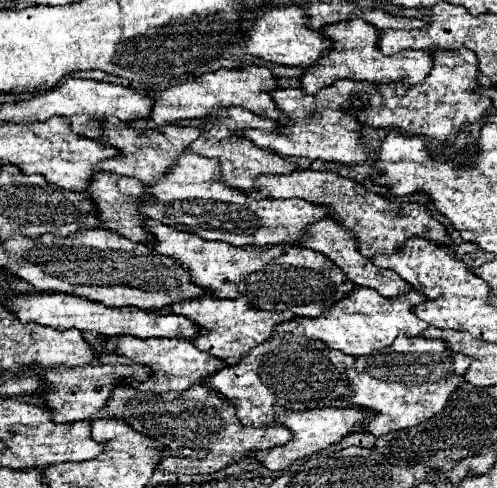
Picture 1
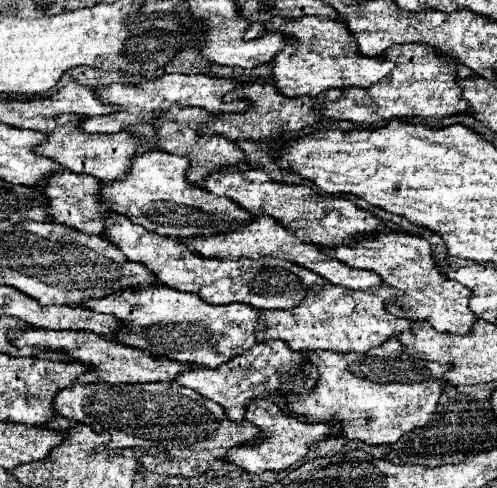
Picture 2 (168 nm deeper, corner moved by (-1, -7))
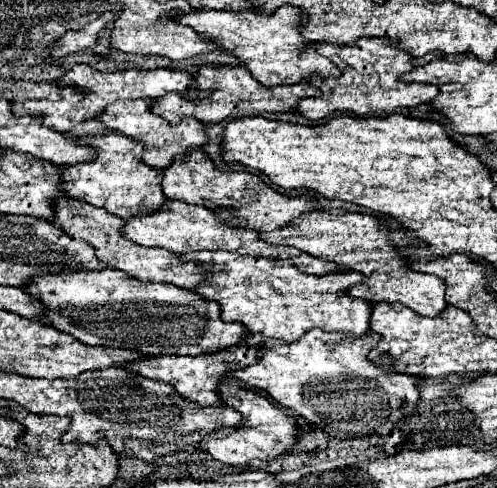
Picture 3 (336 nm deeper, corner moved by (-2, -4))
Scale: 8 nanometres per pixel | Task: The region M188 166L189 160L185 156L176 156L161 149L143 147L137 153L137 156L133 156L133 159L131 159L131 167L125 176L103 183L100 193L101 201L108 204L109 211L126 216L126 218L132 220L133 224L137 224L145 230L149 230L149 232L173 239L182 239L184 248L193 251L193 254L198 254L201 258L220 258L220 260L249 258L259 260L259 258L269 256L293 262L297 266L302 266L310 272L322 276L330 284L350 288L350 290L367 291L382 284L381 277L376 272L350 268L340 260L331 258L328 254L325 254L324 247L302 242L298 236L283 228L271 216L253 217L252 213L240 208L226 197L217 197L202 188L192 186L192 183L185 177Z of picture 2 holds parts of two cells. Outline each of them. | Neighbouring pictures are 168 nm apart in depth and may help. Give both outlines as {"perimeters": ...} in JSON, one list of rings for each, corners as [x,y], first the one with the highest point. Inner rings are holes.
{"perimeters":[[[[143,147],[131,159],[131,167],[125,176],[103,183],[101,201],[108,204],[109,211],[126,216],[133,224],[173,239],[196,239],[229,233],[250,222],[252,213],[233,201],[192,186],[185,177],[188,166],[189,160],[185,156]]],[[[271,216],[253,217],[250,222],[240,225],[238,229],[229,233],[219,233],[204,238],[184,239],[183,241],[186,250],[193,251],[193,254],[198,254],[201,258],[220,258],[220,260],[249,258],[259,260],[259,258],[269,256],[293,262],[297,266],[302,266],[310,272],[322,276],[330,284],[350,288],[350,290],[367,291],[382,284],[381,277],[376,272],[350,268],[340,260],[331,258],[328,254],[325,254],[324,247],[302,242],[298,236],[283,228]]]]}

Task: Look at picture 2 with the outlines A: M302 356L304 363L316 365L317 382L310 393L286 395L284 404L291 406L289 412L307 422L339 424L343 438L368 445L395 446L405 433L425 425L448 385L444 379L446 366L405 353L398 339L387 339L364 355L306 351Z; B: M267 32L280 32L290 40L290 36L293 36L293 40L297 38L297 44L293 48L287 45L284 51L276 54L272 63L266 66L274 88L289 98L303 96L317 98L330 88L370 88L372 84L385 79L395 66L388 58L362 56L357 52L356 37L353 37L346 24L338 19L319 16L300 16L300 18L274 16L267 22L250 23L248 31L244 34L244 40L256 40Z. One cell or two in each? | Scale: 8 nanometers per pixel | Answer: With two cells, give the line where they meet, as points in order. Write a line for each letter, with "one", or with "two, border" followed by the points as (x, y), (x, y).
A: one
B: one

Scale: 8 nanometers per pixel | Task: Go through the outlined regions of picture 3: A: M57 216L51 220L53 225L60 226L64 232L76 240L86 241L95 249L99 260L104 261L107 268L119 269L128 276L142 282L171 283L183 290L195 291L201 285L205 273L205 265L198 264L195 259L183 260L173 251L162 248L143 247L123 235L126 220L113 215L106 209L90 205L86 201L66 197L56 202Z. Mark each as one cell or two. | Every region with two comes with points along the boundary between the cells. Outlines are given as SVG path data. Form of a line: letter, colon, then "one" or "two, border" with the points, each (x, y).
A: one

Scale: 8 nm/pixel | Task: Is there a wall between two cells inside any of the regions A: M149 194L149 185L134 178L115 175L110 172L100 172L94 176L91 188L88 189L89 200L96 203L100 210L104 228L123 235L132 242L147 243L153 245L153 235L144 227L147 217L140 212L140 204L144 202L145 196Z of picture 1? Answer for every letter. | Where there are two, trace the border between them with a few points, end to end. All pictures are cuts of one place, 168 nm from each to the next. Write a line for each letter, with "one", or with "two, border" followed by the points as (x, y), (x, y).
A: one

